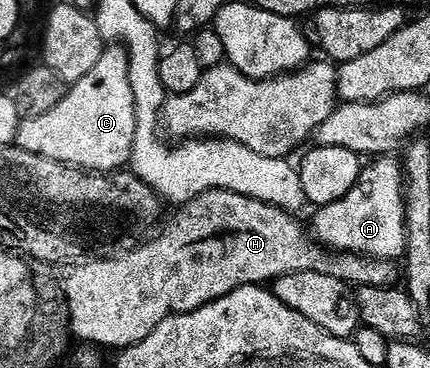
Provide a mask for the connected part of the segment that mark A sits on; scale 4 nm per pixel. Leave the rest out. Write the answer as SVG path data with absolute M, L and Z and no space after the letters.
M376 157L372 163L361 170L358 181L342 201L334 201L330 205L319 208L315 212L310 230L316 240L329 251L345 251L355 255L366 255L370 259L391 259L393 261L403 260L406 249L406 209L404 201L406 198L406 172L399 158Z

